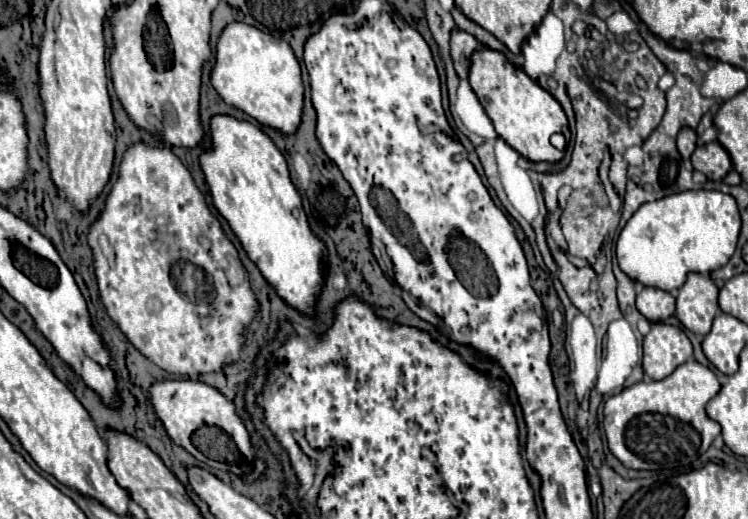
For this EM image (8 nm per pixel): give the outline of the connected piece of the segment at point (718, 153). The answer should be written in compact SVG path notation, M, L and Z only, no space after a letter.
M719 142L697 146L695 152L691 154L691 164L695 170L703 172L709 180L723 180L725 174L731 170L731 158Z

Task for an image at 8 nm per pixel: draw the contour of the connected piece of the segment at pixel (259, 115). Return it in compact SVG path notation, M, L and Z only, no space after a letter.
M233 22L219 36L211 84L225 104L245 112L259 124L283 136L297 132L303 116L303 82L299 62L285 40L273 38L253 26Z

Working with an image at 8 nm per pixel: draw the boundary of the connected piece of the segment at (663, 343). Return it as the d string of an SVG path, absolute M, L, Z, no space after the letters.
M651 324L651 332L643 340L643 370L651 380L663 380L667 378L677 366L685 364L693 356L693 346L685 332L671 324Z

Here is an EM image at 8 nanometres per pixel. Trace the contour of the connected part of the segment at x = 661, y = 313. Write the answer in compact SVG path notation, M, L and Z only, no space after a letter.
M643 288L637 294L637 310L651 322L667 320L675 314L675 298L659 288Z

